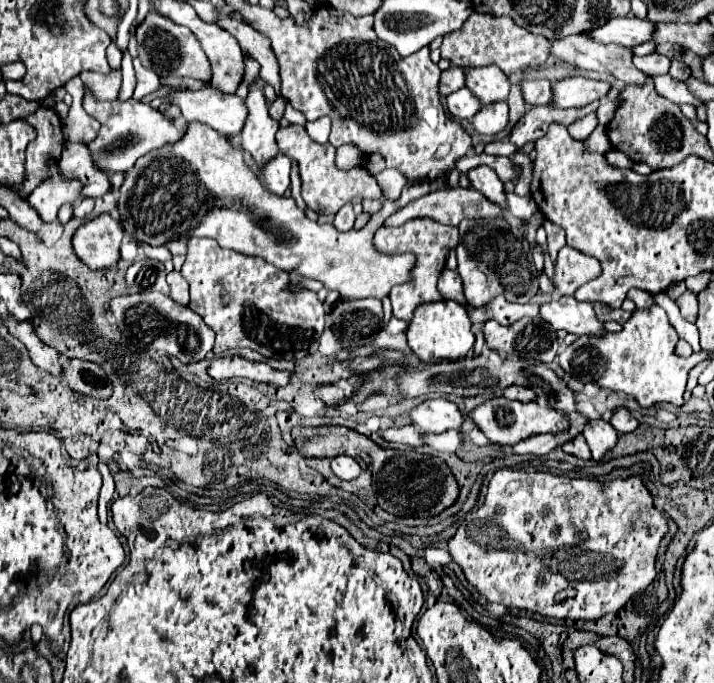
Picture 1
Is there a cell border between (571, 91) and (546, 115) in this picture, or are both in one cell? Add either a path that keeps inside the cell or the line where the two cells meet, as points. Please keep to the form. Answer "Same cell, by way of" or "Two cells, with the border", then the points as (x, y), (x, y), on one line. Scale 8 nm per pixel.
Two cells, with the border (553, 105), (569, 109), (585, 107), (586, 105), (592, 104), (593, 102), (599, 101)

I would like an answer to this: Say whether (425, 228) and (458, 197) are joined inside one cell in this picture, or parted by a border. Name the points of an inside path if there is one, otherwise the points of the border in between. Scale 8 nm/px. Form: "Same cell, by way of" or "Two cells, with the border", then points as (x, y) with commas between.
Two cells, with the border (384, 224), (399, 227), (413, 218), (432, 218), (434, 221), (444, 225), (457, 226)

